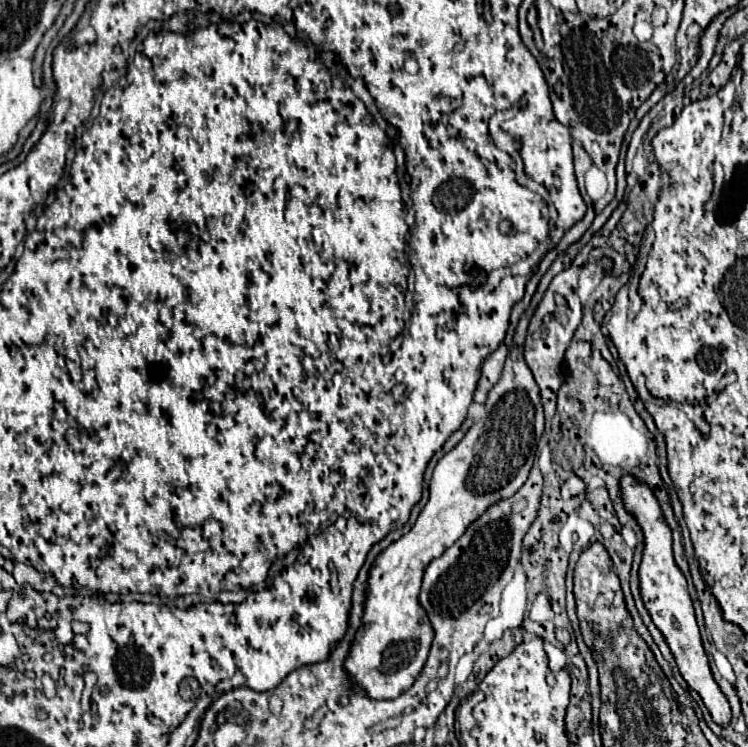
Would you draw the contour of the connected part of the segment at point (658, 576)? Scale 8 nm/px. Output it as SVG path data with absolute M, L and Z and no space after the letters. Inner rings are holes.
M630 473L622 475L622 479L620 479L620 495L622 495L624 509L636 519L636 523L640 525L640 529L644 533L644 551L642 551L642 563L638 569L640 597L644 601L644 607L650 613L654 625L662 631L662 635L664 635L664 639L676 659L682 679L688 683L690 689L694 689L702 697L712 719L720 727L728 727L732 721L730 703L728 703L726 695L720 691L720 687L710 671L708 655L704 653L700 631L698 631L698 625L694 619L694 607L692 607L692 599L688 595L686 577L682 575L680 567L676 567L676 561L672 555L672 529L668 527L668 523L662 515L660 503L656 499L654 491L646 483L636 483L636 479L632 479Z

